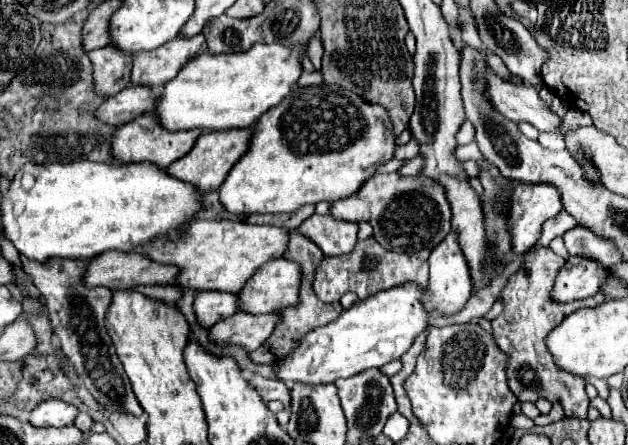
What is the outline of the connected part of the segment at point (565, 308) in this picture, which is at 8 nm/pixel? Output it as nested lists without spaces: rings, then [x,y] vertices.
[[[550,248],[536,250],[528,256],[524,268],[514,274],[506,288],[502,290],[504,298],[504,310],[502,314],[492,320],[492,334],[500,350],[508,352],[510,364],[508,364],[508,386],[522,402],[536,402],[540,396],[548,398],[550,402],[560,400],[564,406],[564,412],[568,418],[586,418],[586,410],[590,404],[590,398],[584,392],[584,378],[574,376],[554,364],[554,358],[550,350],[546,348],[546,336],[574,310],[578,308],[593,308],[602,304],[606,298],[604,294],[595,294],[586,300],[574,300],[556,304],[552,298],[552,286],[556,280],[556,274],[566,262],[554,254]]]

